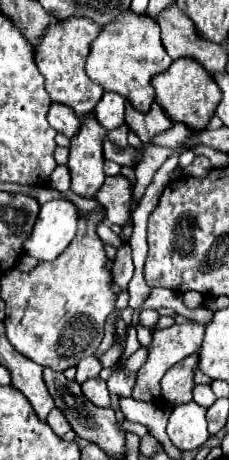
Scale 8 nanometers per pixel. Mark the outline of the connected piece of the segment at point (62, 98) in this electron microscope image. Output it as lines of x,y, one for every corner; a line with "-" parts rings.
67,18
55,24
49,24
35,46
35,62
37,68
45,76
45,88
53,102
71,106
79,118
91,114
103,96
103,88
93,84
85,74
85,60
89,56
89,46
101,32
101,26
91,24
91,20
83,18

